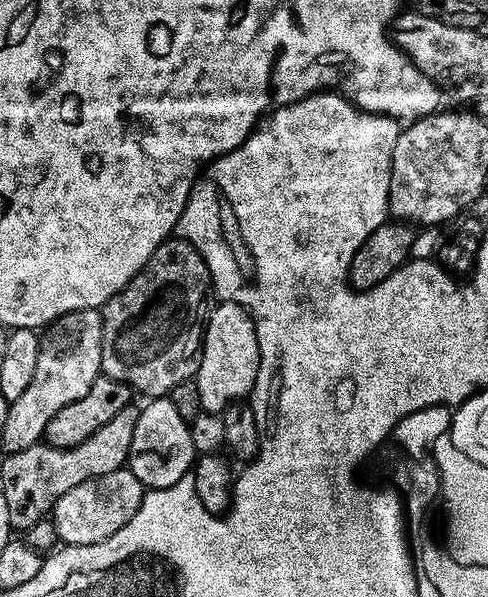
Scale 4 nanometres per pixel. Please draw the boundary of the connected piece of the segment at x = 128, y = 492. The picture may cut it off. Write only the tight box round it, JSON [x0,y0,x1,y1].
[49,467,144,545]

